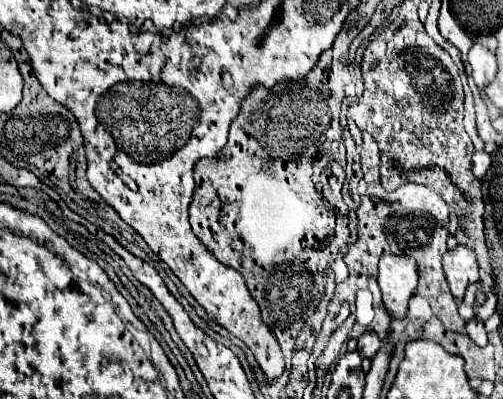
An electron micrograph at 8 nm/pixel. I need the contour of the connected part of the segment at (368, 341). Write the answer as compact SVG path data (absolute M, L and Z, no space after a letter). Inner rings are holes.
M365 332L363 336L357 338L357 352L361 358L373 360L375 354L379 352L379 348L381 348L381 340L375 332Z

